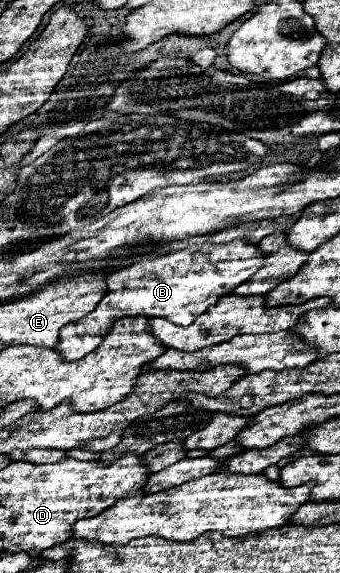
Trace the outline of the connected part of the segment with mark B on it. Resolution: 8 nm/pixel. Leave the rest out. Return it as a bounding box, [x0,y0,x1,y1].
[55,237,261,361]

